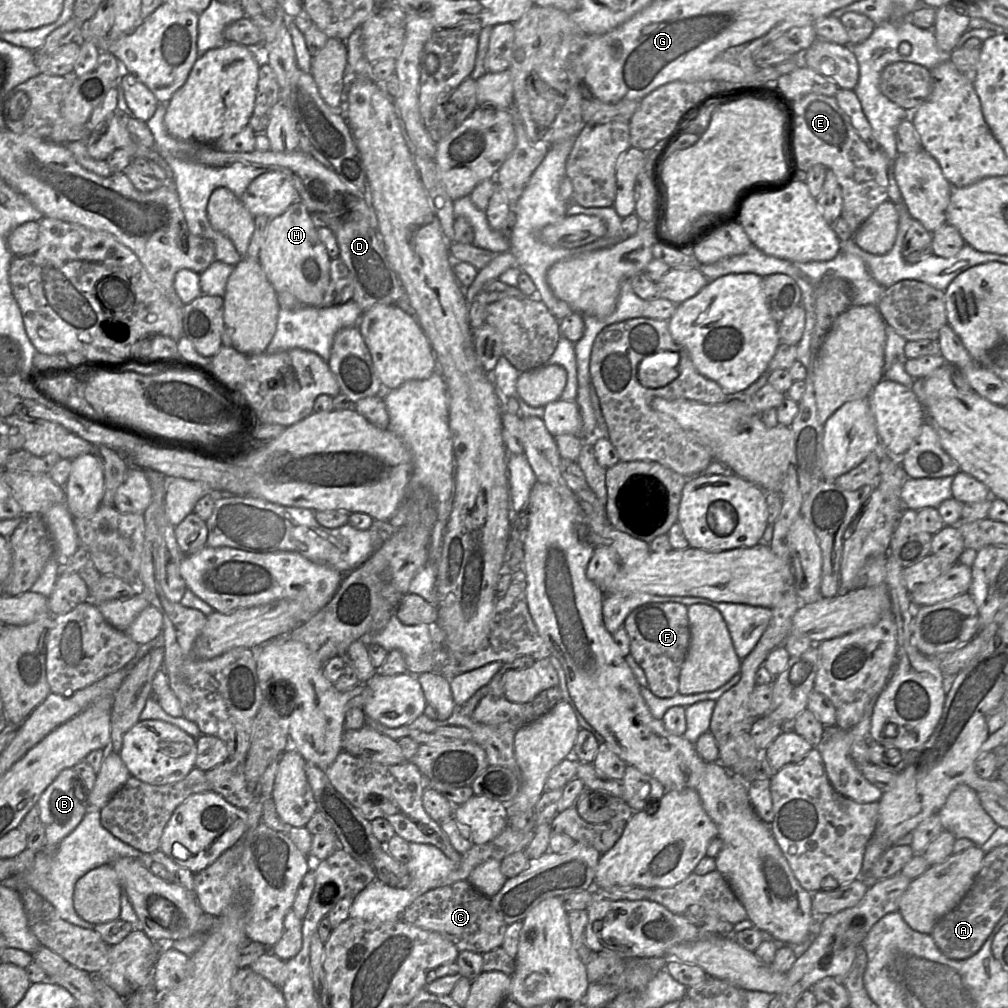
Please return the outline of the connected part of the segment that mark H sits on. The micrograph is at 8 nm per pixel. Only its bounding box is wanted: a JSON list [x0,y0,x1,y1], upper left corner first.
[258,200,331,306]

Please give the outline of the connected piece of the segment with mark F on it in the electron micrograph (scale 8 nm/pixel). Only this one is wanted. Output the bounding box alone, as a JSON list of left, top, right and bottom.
[623,602,691,698]

